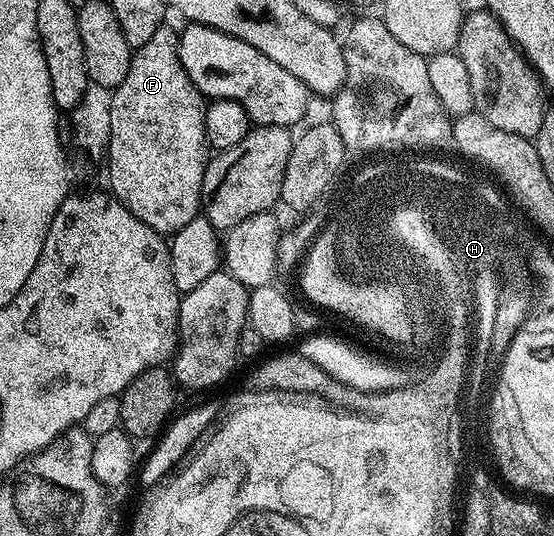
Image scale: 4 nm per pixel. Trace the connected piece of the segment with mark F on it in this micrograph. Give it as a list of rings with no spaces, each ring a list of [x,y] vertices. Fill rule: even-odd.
[[[170,24],[156,28],[148,44],[137,47],[130,55],[128,76],[114,89],[111,100],[111,138],[108,151],[110,164],[109,193],[121,200],[148,228],[157,234],[172,236],[188,220],[199,217],[202,208],[202,177],[208,161],[208,143],[204,116],[204,95],[195,88],[178,56],[179,31]]]

